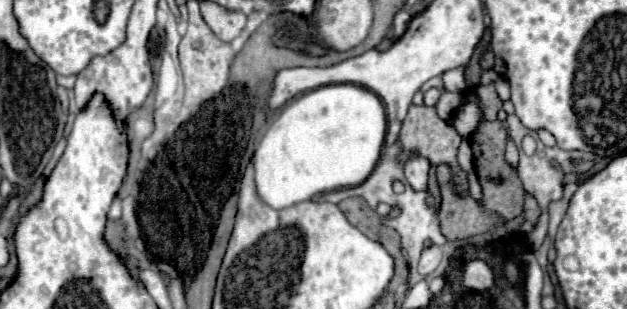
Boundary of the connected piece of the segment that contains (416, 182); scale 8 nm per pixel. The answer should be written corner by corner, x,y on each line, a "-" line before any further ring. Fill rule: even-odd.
412,154
406,160
406,180
414,190
426,190
426,182
428,182
428,160
420,154

